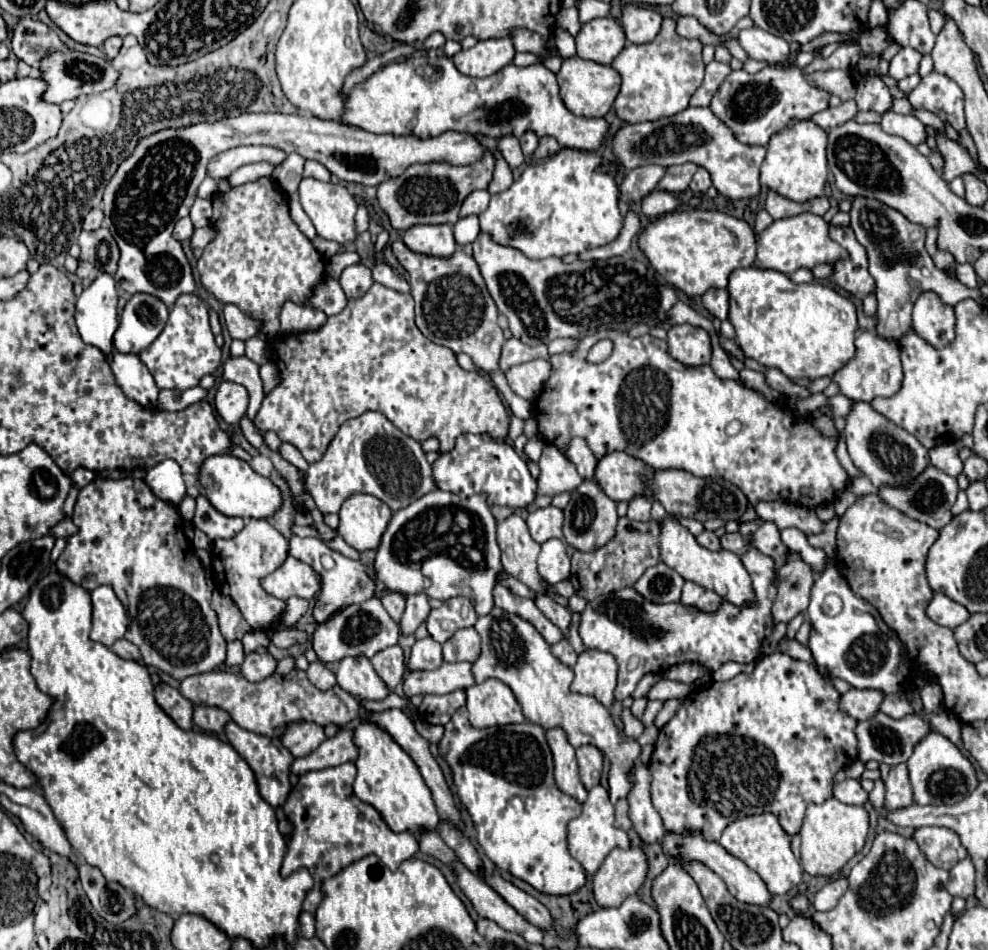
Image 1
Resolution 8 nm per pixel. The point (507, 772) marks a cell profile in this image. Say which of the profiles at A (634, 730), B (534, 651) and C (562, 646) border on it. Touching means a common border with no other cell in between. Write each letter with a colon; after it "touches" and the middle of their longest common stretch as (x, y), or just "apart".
A: apart
B: touches (536, 724)
C: apart

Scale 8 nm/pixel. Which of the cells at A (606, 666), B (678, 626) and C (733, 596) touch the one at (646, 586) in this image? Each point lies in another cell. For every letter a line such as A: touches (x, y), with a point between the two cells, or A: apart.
A: apart
B: touches (649, 599)
C: touches (674, 570)

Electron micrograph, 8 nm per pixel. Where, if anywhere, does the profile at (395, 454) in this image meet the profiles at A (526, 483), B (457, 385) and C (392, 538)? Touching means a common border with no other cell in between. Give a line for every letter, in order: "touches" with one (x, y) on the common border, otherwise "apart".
A: touches (433, 477)
B: touches (362, 414)
C: touches (414, 500)

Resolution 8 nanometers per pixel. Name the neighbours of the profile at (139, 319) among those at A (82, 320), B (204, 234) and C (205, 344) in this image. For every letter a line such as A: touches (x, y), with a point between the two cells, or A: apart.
A: touches (115, 333)
B: apart
C: touches (158, 334)

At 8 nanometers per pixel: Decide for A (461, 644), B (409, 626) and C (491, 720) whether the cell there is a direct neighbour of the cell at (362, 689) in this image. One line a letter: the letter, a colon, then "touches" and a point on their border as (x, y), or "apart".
A: apart
B: apart
C: apart

